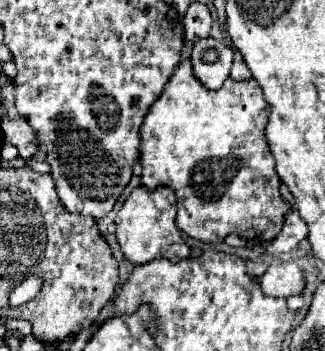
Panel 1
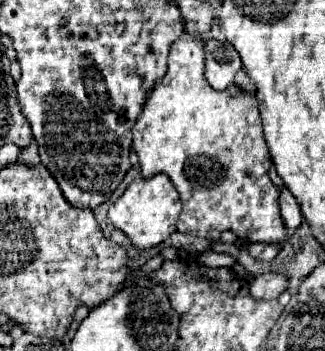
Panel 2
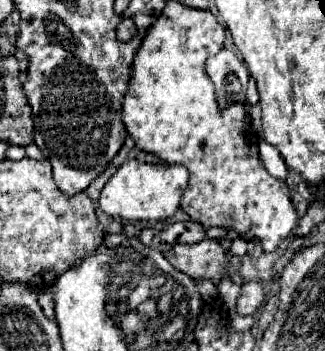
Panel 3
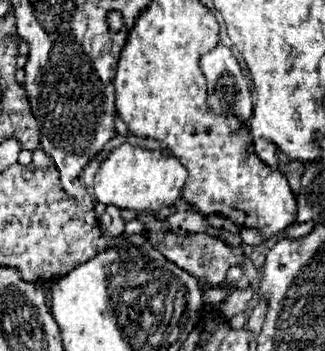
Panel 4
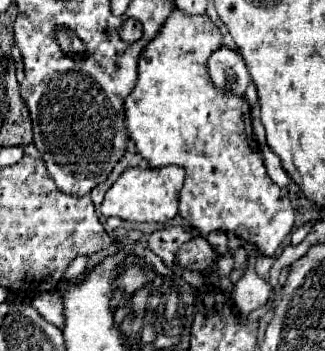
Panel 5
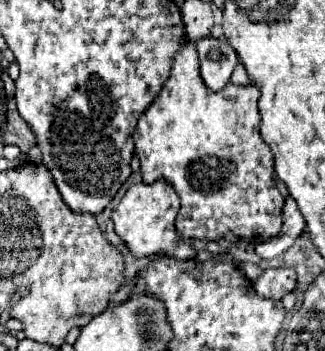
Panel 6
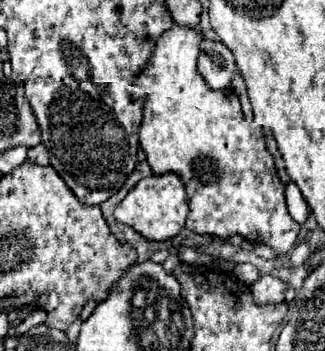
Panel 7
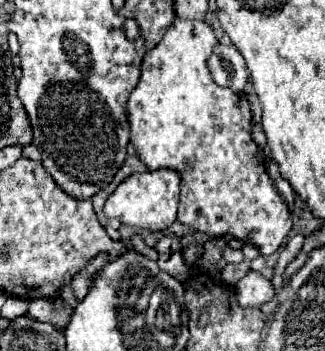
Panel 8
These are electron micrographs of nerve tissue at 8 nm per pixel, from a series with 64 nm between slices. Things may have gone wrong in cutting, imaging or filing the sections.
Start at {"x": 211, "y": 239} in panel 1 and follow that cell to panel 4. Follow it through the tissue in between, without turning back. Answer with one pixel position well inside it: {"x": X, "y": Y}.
{"x": 161, "y": 92}

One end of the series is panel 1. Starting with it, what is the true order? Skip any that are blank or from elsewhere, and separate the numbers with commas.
1, 6, 2, 7, 8, 5, 3, 4

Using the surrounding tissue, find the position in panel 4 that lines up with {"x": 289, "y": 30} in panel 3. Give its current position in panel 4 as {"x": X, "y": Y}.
{"x": 285, "y": 23}

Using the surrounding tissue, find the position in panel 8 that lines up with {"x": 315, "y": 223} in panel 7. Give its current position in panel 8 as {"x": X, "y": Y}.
{"x": 306, "y": 222}

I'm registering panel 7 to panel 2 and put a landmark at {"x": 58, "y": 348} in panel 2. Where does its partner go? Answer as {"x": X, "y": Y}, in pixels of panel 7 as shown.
{"x": 67, "y": 349}

